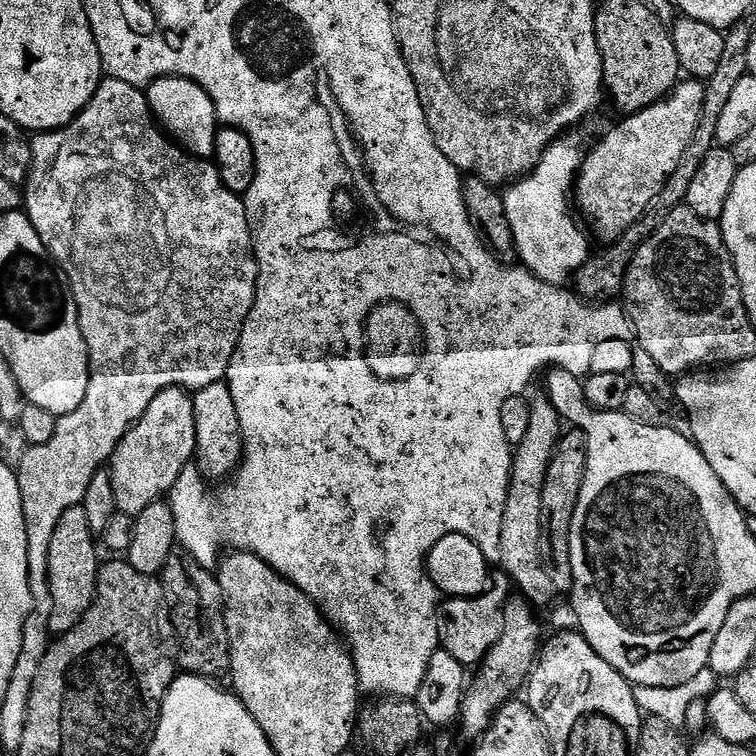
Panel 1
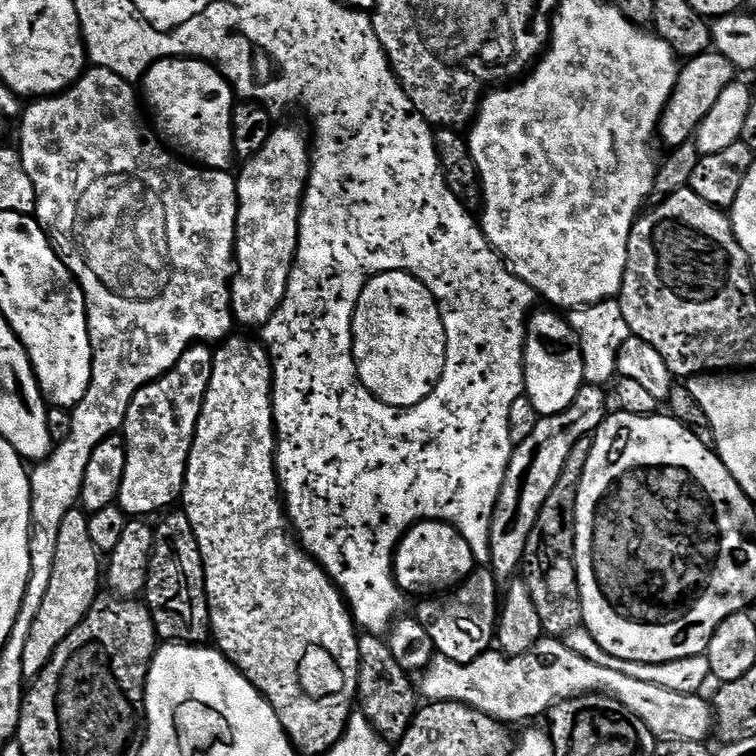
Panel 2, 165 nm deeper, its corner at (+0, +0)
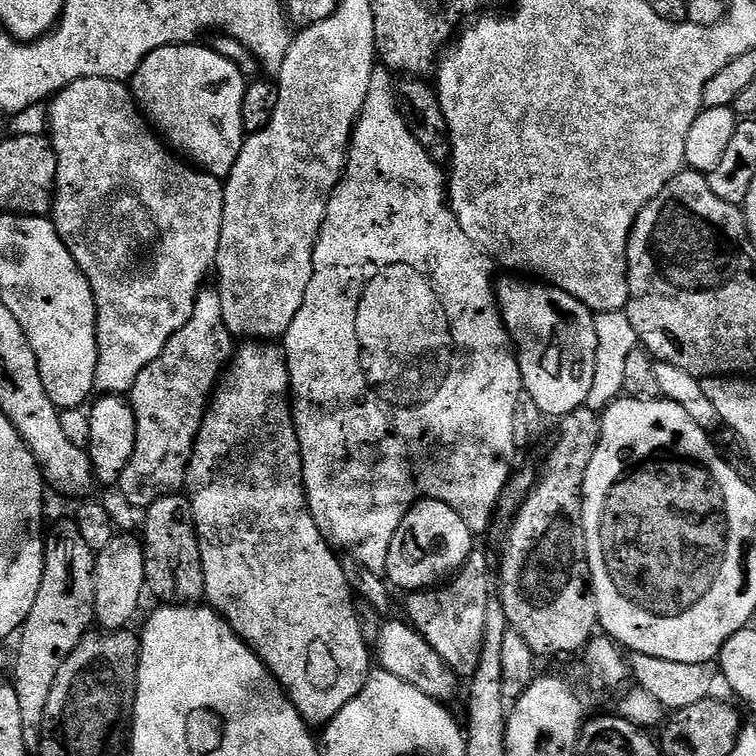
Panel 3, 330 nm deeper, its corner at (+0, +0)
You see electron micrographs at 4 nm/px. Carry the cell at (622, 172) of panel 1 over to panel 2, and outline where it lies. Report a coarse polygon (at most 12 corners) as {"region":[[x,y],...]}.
{"region":[[714,50],[681,67],[660,120],[669,149],[689,143],[737,68]]}

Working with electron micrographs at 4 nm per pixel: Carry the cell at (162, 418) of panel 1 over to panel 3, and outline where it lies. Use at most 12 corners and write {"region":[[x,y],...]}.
{"region":[[220,293],[130,393],[134,458],[118,491],[148,509],[185,487],[234,355]]}

